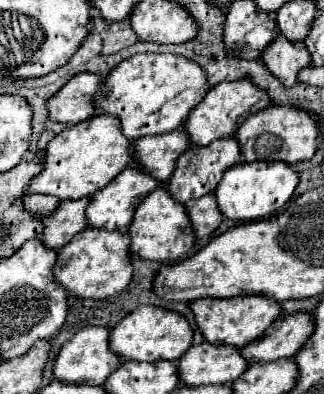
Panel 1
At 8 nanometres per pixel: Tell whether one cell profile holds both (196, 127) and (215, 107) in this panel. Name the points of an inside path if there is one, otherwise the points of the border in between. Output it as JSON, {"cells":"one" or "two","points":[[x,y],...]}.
{"cells":"one","points":[[212,124]]}

